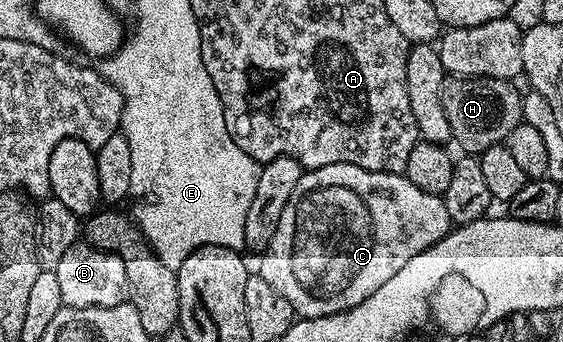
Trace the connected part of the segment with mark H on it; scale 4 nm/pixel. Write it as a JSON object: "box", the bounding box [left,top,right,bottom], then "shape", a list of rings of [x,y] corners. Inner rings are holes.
{"box":[442,76,524,155],"shape":[[[445,76],[442,83],[442,107],[444,117],[450,119],[450,131],[452,141],[460,144],[465,154],[479,155],[487,151],[490,147],[503,143],[514,131],[514,127],[522,124],[524,116],[524,103],[521,90],[515,89],[512,81],[503,81],[493,77],[453,77]]]}

